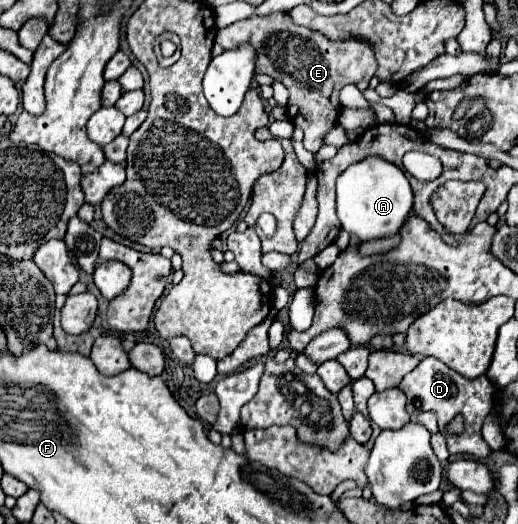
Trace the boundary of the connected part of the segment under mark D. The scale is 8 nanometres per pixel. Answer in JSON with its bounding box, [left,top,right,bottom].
[398,358,496,460]

